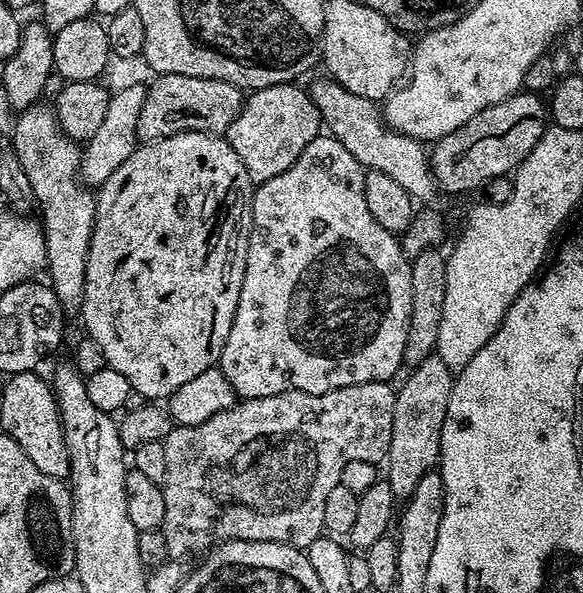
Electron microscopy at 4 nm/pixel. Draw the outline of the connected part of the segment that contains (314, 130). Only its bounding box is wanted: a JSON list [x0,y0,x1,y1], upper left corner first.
[226,82,321,185]

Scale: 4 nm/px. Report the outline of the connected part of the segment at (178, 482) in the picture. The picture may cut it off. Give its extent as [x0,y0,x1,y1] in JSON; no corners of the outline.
[162,380,396,558]

